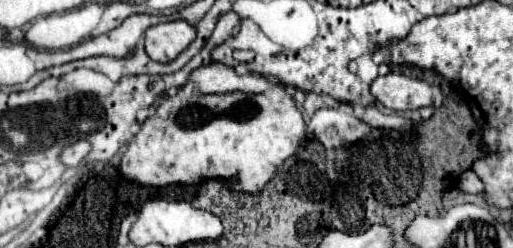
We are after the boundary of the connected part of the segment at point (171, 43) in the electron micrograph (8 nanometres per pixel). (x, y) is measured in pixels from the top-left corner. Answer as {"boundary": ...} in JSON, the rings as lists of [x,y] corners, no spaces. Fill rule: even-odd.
{"boundary":[[[159,23],[145,31],[145,51],[153,61],[171,63],[197,37],[189,23]]]}

